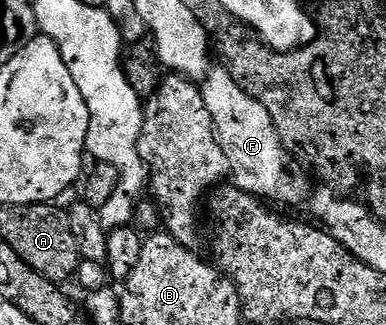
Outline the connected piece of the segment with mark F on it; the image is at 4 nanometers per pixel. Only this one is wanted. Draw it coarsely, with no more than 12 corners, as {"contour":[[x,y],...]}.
{"contour":[[221,67],[200,88],[233,184],[304,204],[268,111]]}

